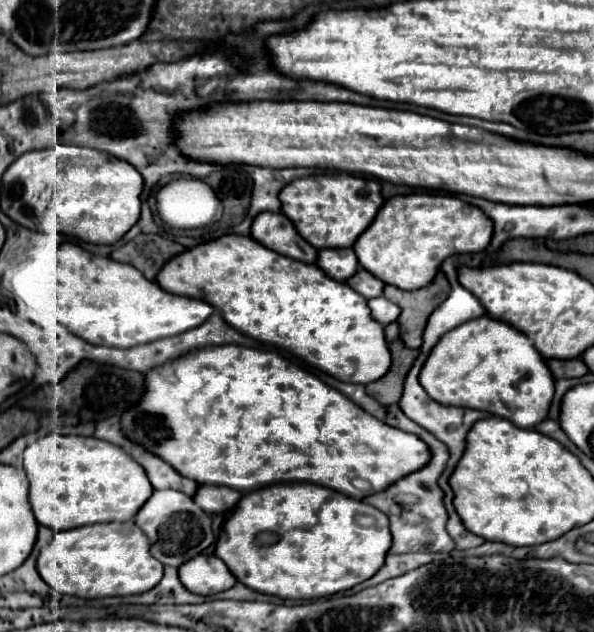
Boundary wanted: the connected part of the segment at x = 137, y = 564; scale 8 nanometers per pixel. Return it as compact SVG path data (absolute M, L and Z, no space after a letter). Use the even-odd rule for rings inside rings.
M108 522L58 532L38 556L38 574L56 592L68 596L130 596L154 588L162 580L162 564L152 558L148 538L136 524Z

